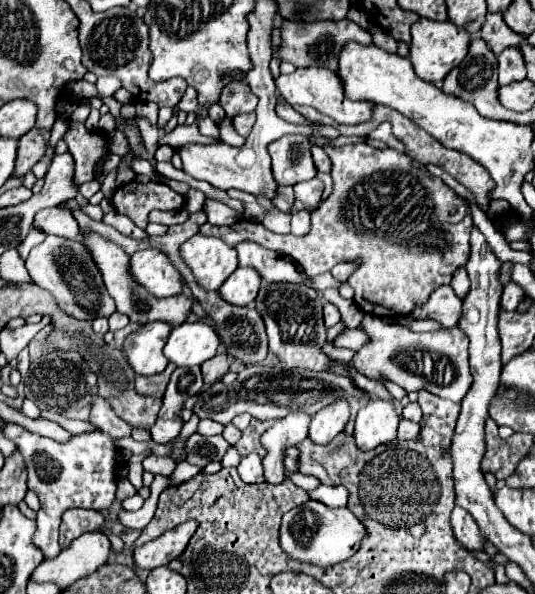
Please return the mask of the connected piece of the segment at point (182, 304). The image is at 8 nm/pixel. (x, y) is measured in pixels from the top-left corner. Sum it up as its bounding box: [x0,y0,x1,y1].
[82,233,192,327]

